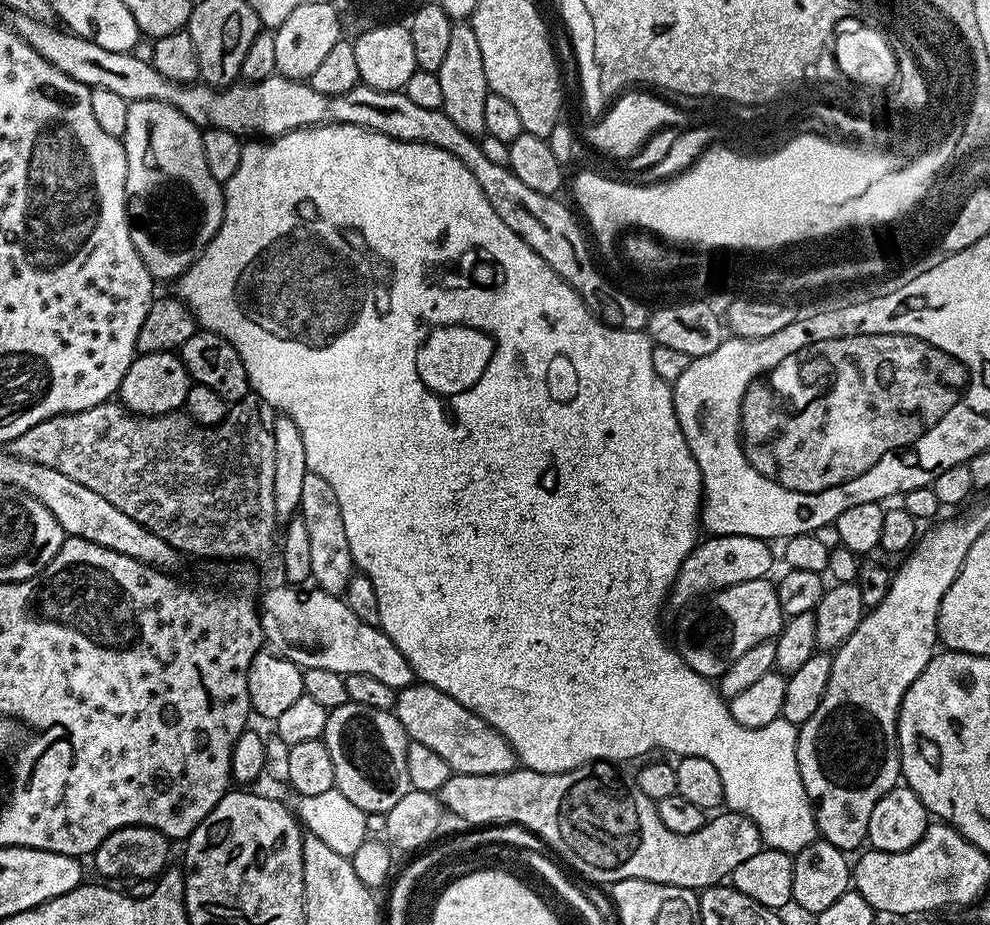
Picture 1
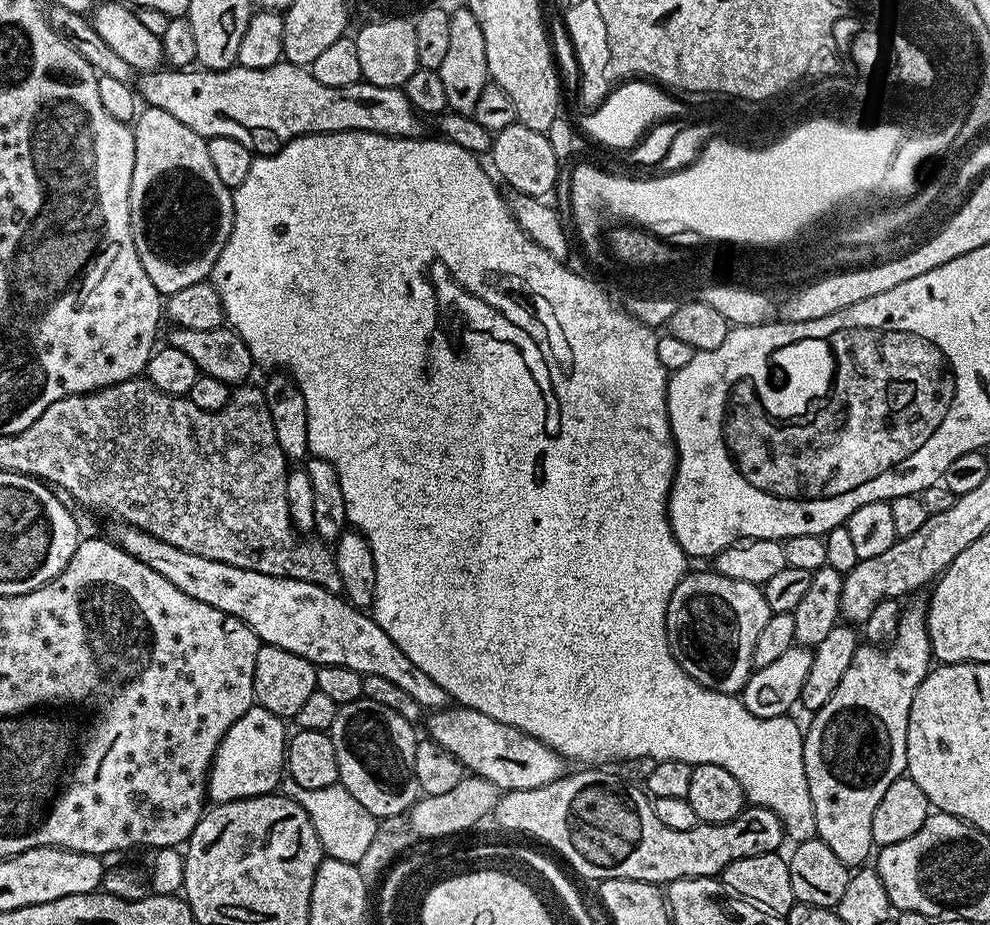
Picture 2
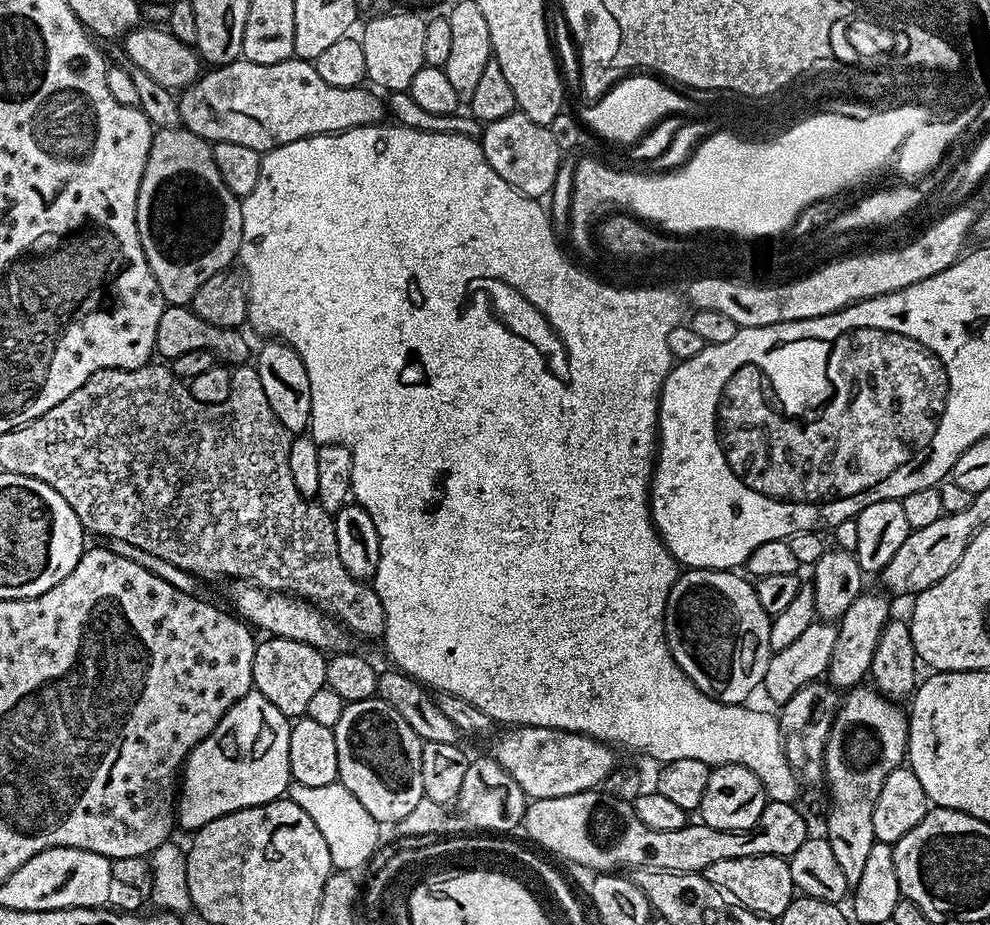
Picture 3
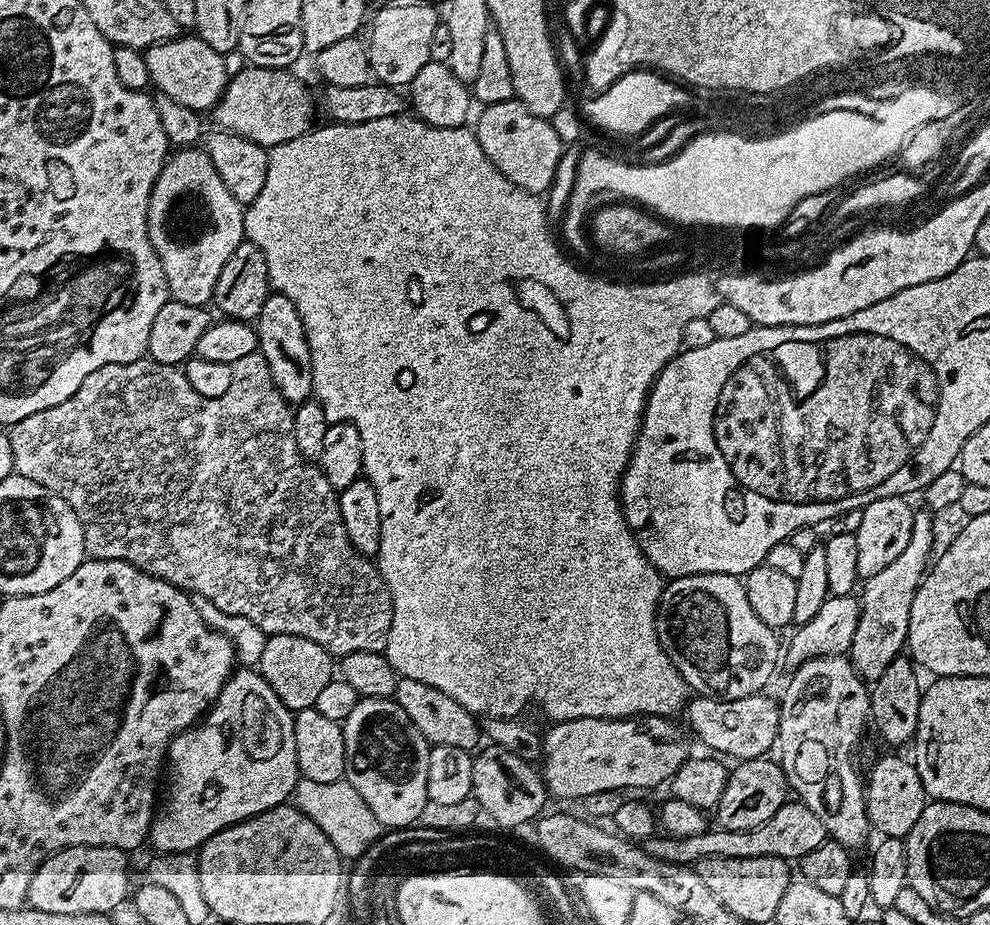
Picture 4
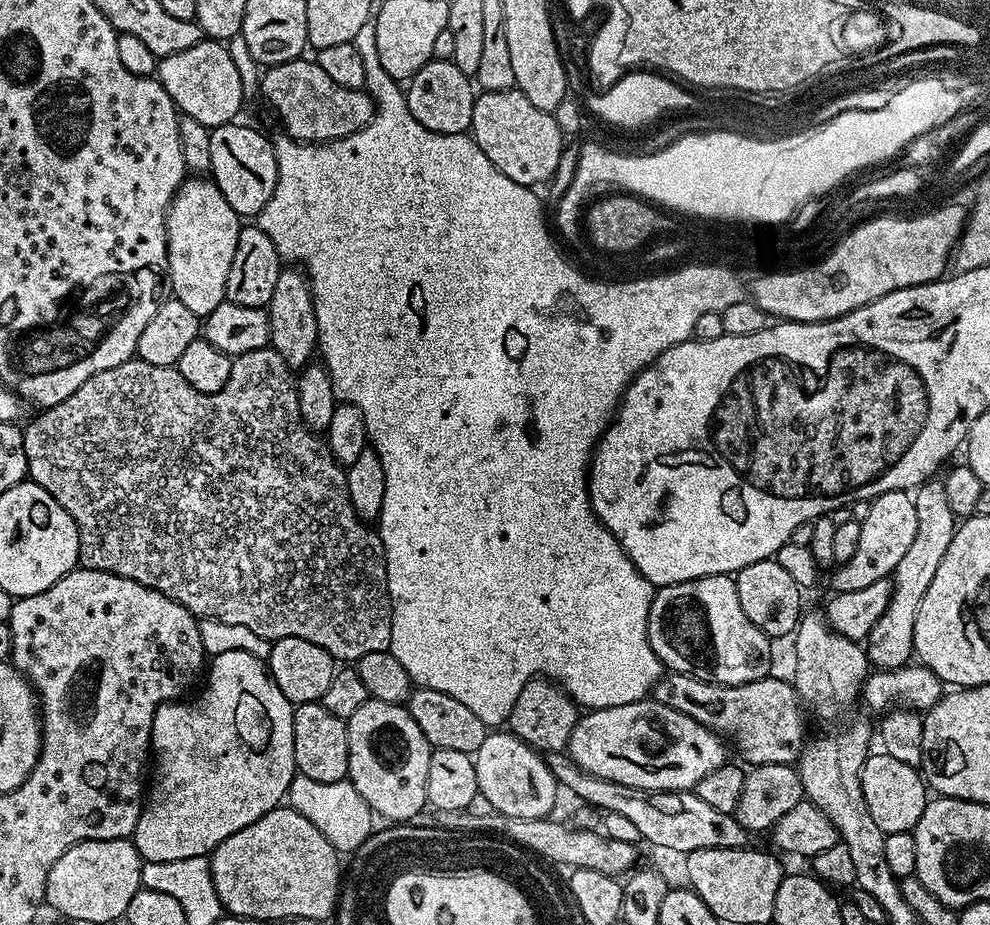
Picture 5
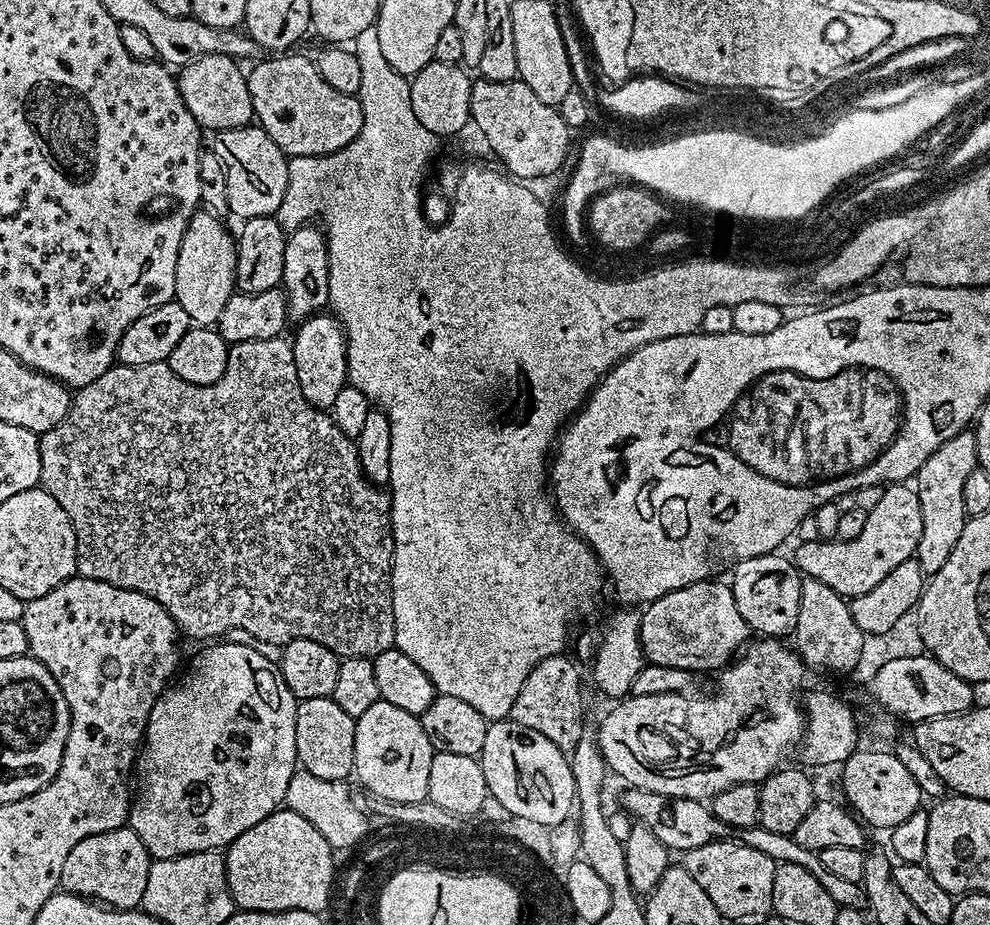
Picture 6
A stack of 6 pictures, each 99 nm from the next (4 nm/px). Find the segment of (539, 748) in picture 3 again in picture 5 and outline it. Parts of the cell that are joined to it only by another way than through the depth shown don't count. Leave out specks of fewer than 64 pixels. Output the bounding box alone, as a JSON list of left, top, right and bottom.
[566,698,729,792]

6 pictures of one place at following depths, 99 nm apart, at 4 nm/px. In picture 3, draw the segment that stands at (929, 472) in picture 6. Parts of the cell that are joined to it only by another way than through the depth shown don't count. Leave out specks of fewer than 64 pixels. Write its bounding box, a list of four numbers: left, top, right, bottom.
[826,590,890,690]

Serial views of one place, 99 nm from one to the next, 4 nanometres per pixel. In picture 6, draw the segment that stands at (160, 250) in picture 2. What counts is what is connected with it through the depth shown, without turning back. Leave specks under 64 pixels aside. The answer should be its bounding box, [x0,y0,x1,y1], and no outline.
[174,210,236,326]

